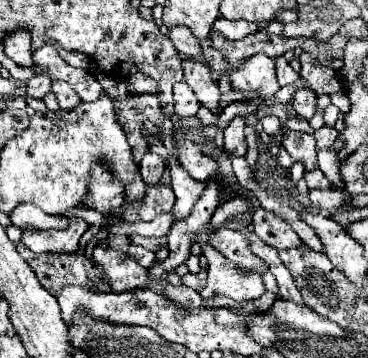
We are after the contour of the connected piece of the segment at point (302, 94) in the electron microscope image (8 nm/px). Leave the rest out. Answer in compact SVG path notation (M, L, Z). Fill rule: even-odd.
M306 89L296 91L290 103L298 115L302 115L304 119L312 119L316 111L316 95L312 91L306 91Z

